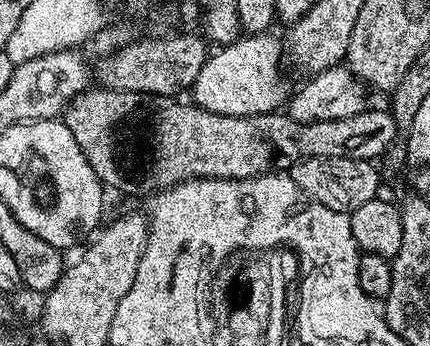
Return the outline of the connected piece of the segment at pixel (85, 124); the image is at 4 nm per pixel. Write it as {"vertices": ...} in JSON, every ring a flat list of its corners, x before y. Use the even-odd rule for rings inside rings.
{"vertices":[[100,85,83,91,68,102,62,122,74,133,78,149,86,157,90,169,105,188,125,191,128,195,151,197,185,179,253,179,259,175,287,172,298,161,314,157,342,157,343,159,367,159,376,161,384,150,397,142,398,128,391,110,365,109,357,115,338,120,314,121,302,124,288,113,266,115,219,115,203,111,188,103,175,103,167,95,144,95,141,91,110,91]]}

